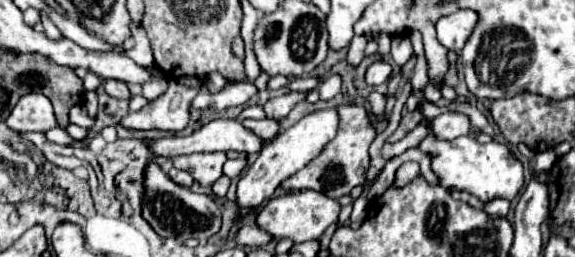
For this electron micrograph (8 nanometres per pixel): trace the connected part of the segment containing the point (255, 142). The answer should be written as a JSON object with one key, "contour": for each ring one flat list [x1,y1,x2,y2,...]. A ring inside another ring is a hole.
{"contour":[[213,119,187,137,157,139,151,145,155,155,165,157,189,153,215,153,229,149,257,153,261,149,261,139,253,131,245,129,237,119]]}

